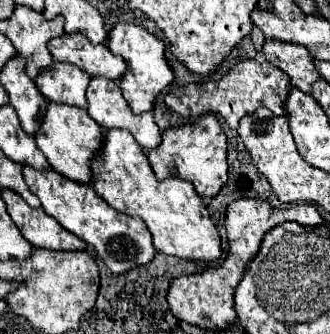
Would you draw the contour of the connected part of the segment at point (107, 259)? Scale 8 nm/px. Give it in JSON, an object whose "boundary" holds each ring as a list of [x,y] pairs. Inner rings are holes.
{"boundary":[[[28,165],[24,169],[24,179],[28,189],[40,199],[42,209],[54,217],[66,231],[78,235],[84,239],[90,247],[94,247],[96,255],[106,263],[106,267],[112,273],[126,273],[138,265],[146,265],[154,259],[156,249],[150,241],[150,231],[146,229],[146,223],[140,217],[130,217],[124,213],[118,213],[102,197],[98,197],[92,189],[92,185],[80,185],[74,183],[54,169],[50,171],[36,171]]]}

